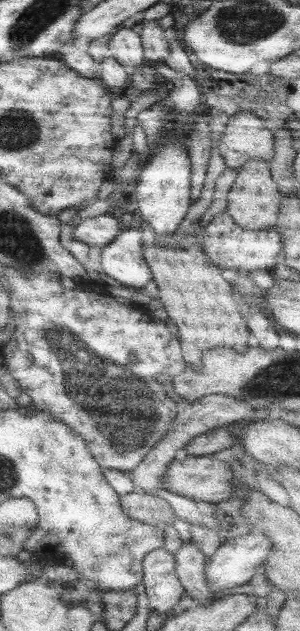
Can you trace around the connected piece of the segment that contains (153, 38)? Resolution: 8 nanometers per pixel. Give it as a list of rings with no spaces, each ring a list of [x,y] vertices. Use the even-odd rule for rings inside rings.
[[[158,19],[137,20],[136,27],[140,31],[145,60],[154,64],[163,63],[169,53],[170,43],[166,39],[165,30],[158,24]]]

